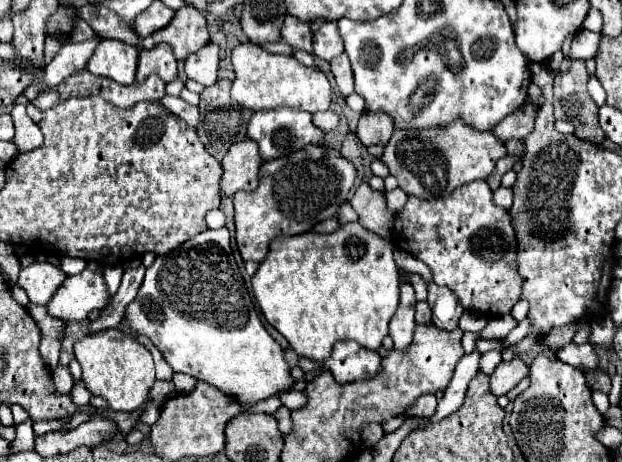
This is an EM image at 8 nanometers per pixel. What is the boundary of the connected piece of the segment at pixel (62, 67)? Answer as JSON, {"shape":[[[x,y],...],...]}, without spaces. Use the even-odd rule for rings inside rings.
{"shape":[[[95,35],[93,39],[87,39],[83,43],[65,43],[61,51],[55,55],[55,59],[45,67],[41,83],[41,93],[53,89],[59,85],[65,77],[79,71],[83,65],[87,65],[87,59],[93,55],[93,49],[101,43],[101,37]]]}

